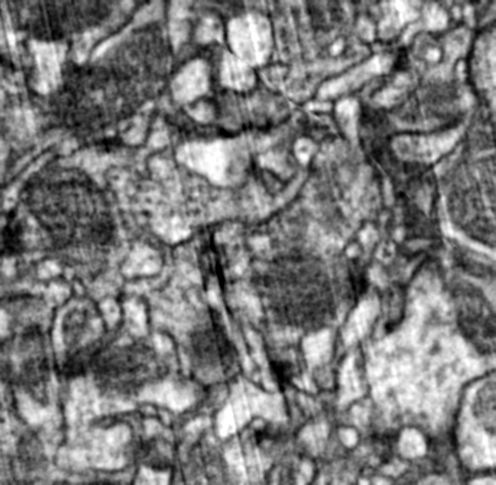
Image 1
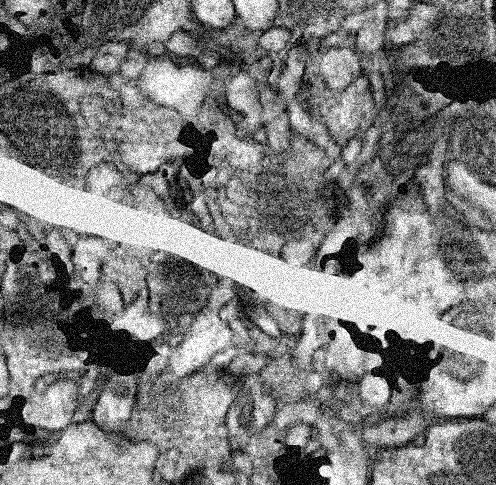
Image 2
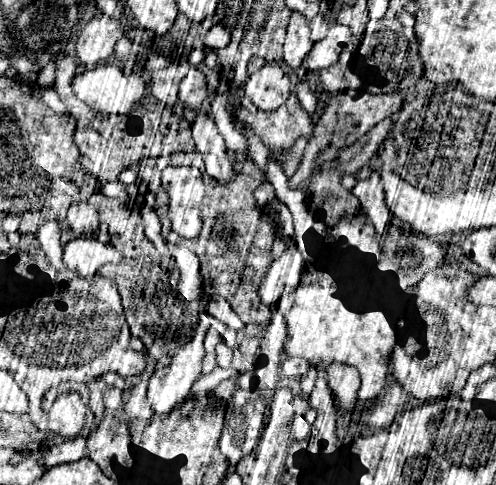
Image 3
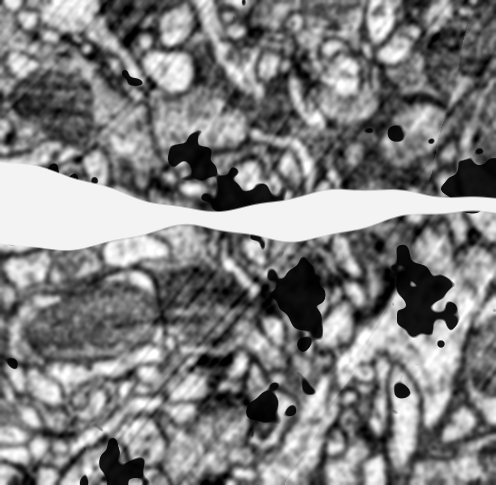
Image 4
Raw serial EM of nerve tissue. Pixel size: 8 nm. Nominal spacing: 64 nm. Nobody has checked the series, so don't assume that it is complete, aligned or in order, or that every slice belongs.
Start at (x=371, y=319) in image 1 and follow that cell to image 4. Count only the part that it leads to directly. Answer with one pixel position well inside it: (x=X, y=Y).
(x=336, y=331)

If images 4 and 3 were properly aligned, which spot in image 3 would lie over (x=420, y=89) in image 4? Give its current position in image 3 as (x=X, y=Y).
(x=344, y=84)

